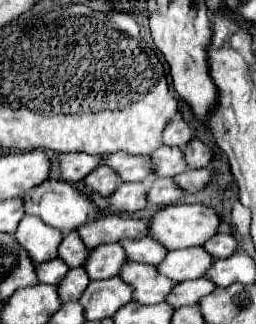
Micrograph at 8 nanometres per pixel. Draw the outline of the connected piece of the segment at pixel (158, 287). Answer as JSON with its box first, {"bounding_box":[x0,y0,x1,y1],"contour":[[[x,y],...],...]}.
{"bounding_box":[121,262,175,304],"contour":[[[127,262],[121,278],[135,286],[135,300],[141,304],[161,304],[173,290],[175,282],[157,272],[157,266]]]}

